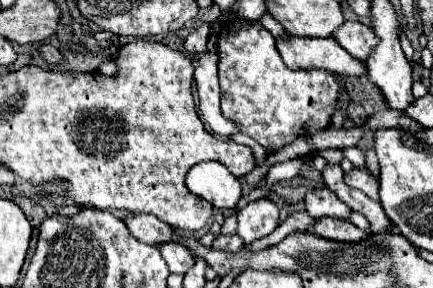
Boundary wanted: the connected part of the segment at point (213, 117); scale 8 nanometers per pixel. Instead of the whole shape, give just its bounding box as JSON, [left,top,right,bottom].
[178,44,238,138]

